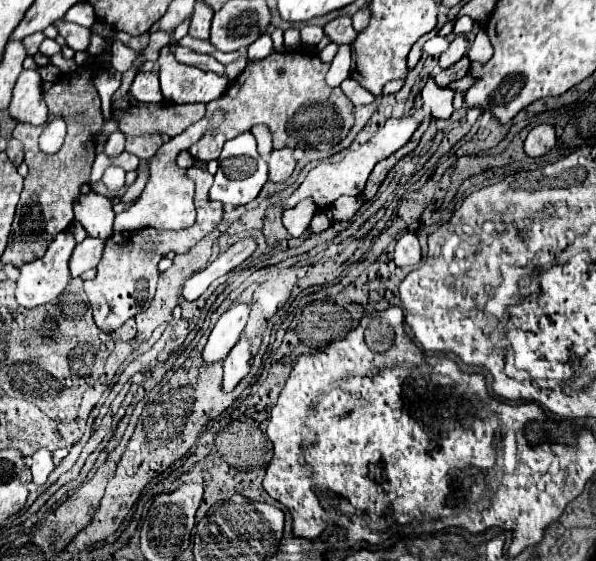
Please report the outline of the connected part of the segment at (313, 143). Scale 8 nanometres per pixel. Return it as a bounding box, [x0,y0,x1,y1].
[189,53,355,163]

